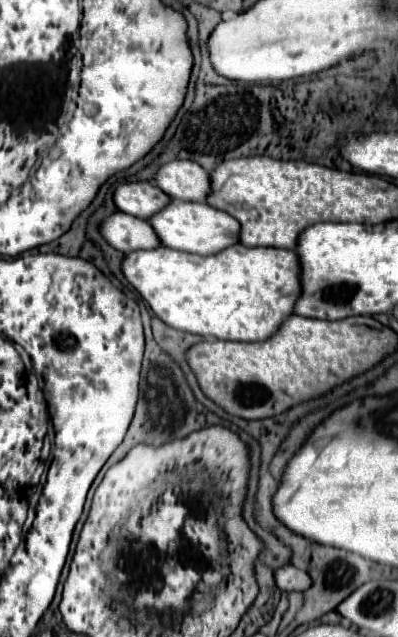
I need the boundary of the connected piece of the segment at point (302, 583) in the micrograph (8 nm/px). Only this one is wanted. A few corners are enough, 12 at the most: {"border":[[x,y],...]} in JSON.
{"border":[[293,565],[275,569],[281,591],[305,591],[311,577]]}

